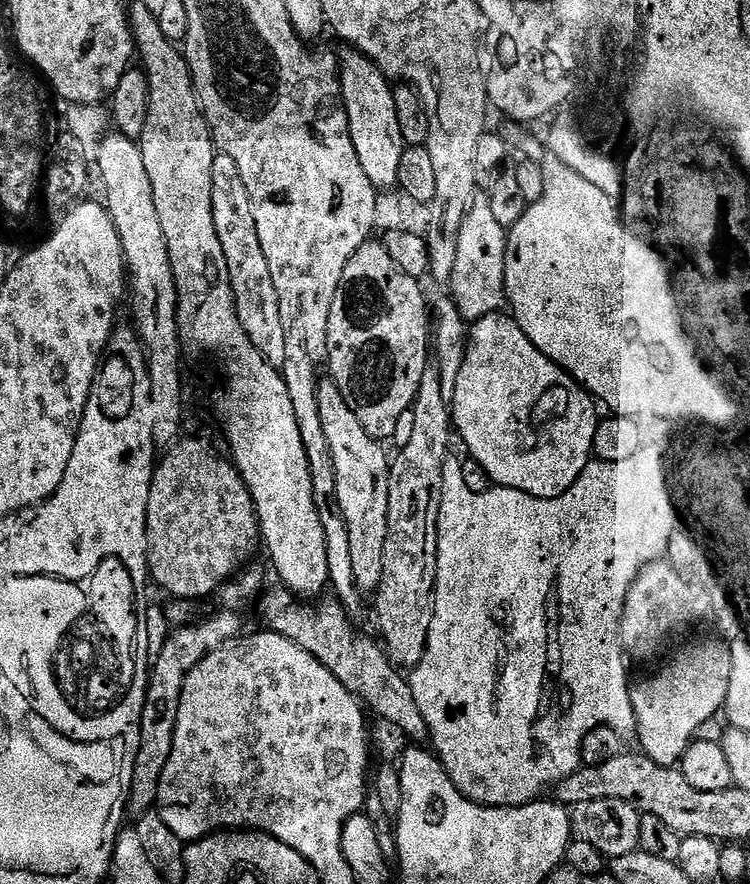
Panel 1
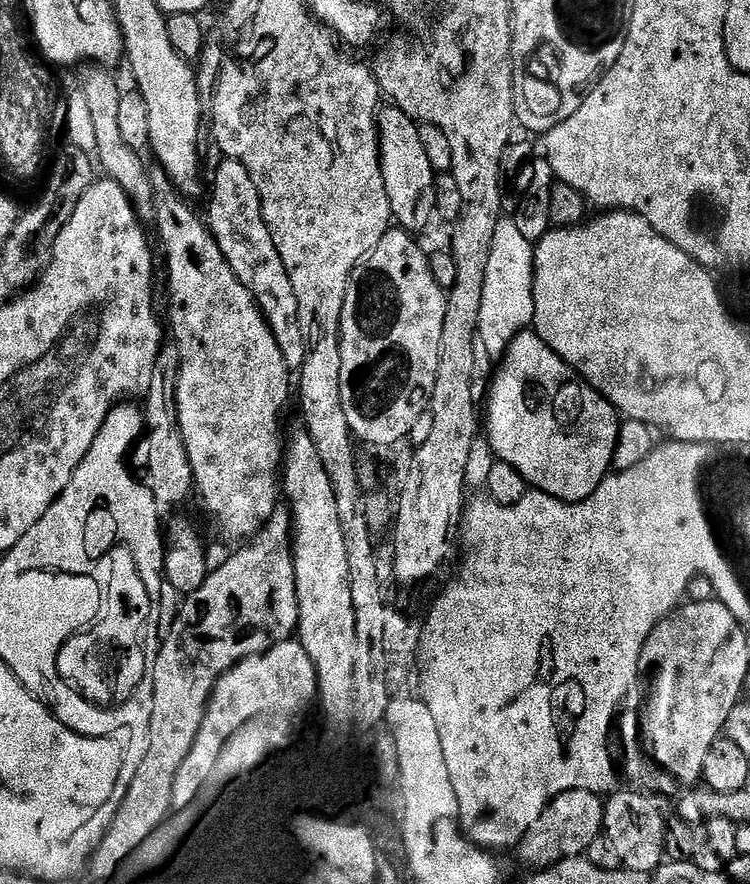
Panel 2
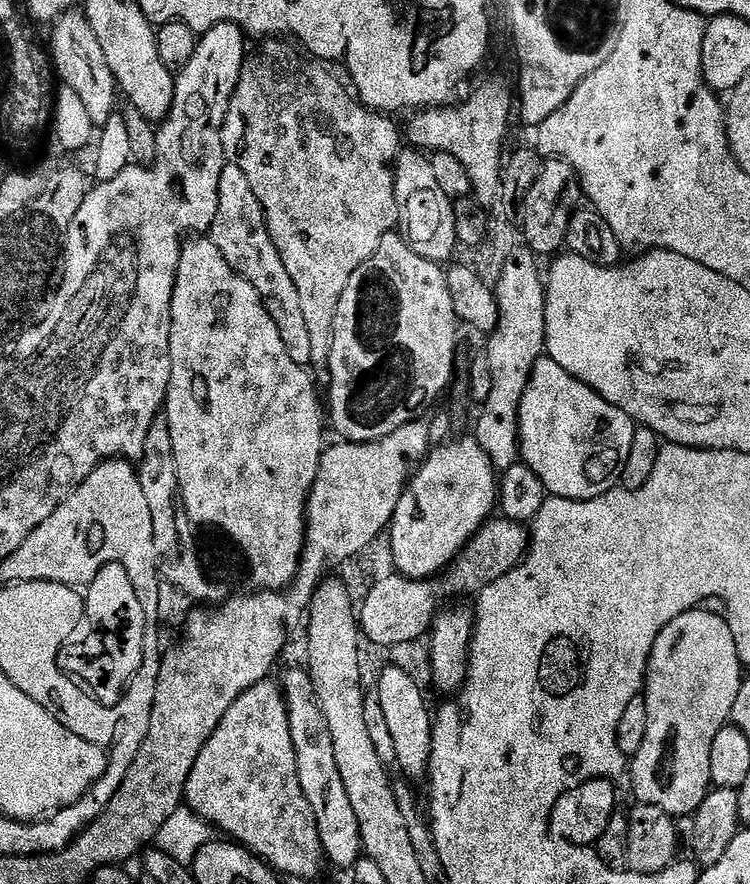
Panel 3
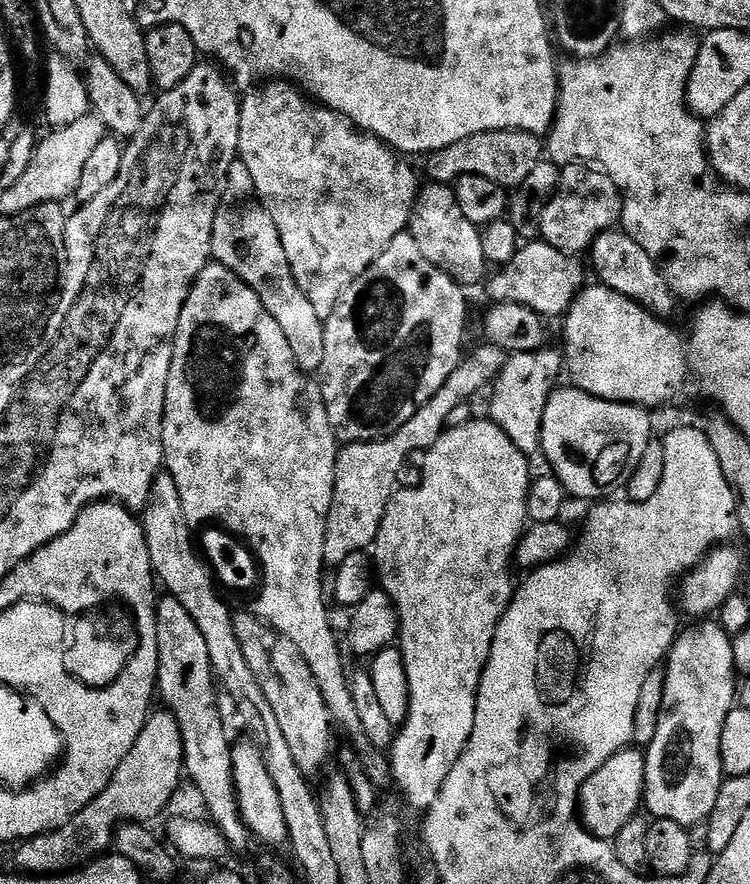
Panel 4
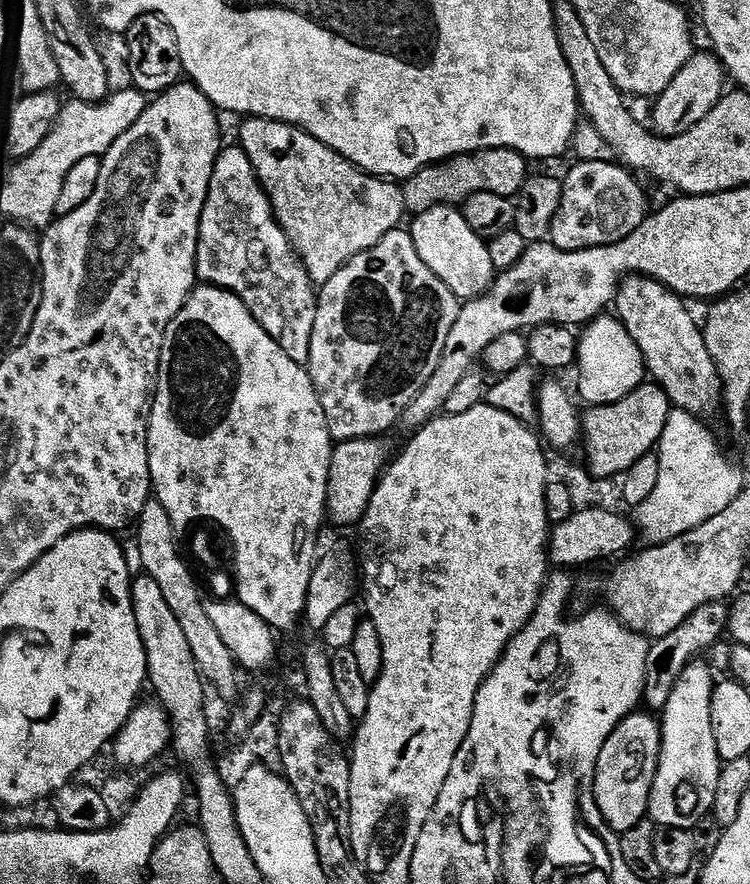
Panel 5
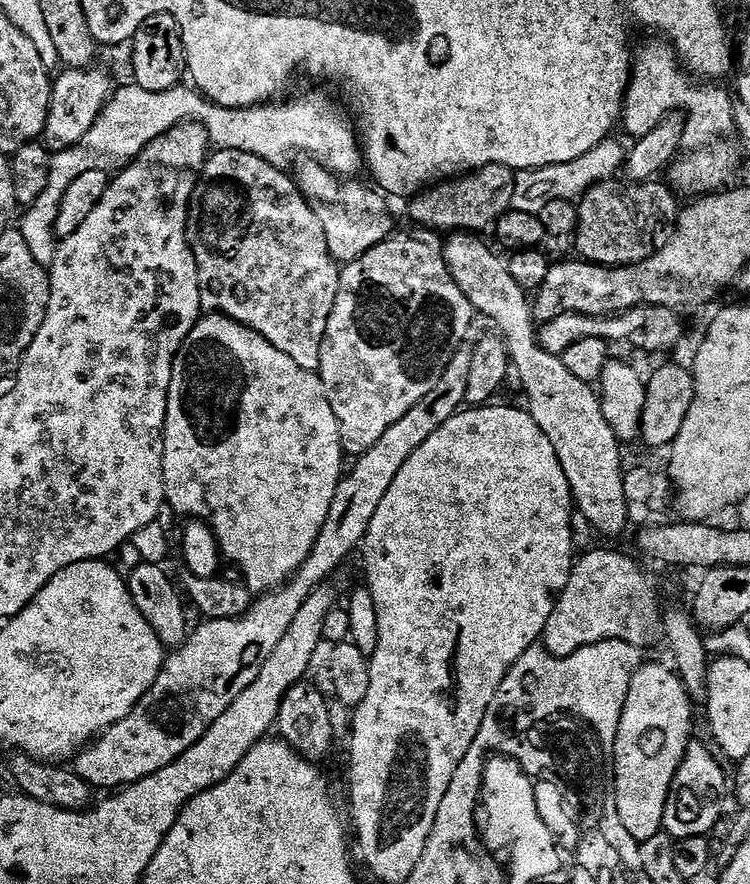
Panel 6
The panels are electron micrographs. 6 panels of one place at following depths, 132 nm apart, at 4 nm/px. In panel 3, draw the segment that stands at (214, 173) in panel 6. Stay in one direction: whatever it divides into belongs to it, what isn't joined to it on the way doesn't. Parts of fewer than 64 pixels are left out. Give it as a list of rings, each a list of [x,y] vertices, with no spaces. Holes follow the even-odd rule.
[[[225,163],[222,178],[218,182],[218,212],[210,229],[210,238],[222,250],[226,262],[264,300],[270,318],[278,326],[278,334],[282,334],[282,342],[294,362],[308,366],[312,364],[310,350],[310,333],[306,326],[306,318],[302,315],[302,302],[298,299],[298,286],[294,286],[294,278],[286,270],[286,265],[278,254],[274,242],[270,238],[268,228],[264,224],[264,208],[260,199],[250,190],[250,181],[242,170],[234,163]]]

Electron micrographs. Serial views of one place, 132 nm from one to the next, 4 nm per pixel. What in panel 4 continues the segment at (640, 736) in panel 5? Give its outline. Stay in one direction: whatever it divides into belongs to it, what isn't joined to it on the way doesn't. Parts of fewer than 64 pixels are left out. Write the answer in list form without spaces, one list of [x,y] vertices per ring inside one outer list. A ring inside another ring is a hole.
[[[639,747],[623,748],[602,766],[598,766],[598,770],[594,770],[594,774],[590,774],[590,778],[586,778],[581,784],[578,816],[595,839],[615,841],[618,830],[641,811],[644,794],[644,757],[645,753]]]

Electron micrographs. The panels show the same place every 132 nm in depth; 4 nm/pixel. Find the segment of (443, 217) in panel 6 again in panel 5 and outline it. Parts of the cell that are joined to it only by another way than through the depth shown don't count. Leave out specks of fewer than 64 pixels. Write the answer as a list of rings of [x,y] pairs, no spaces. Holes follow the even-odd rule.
[[[487,148],[481,152],[471,152],[452,156],[441,164],[432,164],[408,180],[403,181],[404,207],[409,213],[419,214],[443,204],[463,205],[474,194],[489,192],[509,198],[515,197],[524,188],[530,177],[529,161],[521,152],[509,148]]]

